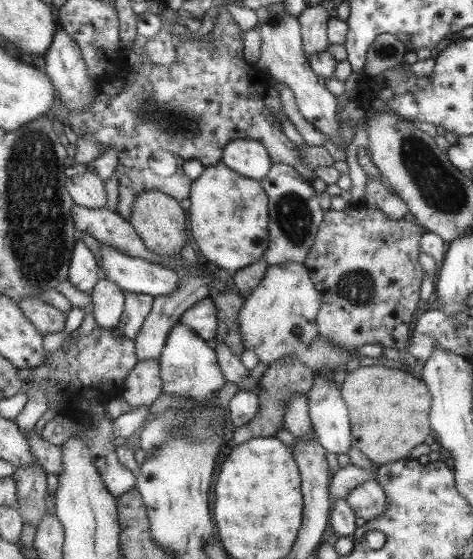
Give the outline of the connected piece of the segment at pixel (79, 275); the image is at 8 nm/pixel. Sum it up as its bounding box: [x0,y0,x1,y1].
[67,239,99,293]

